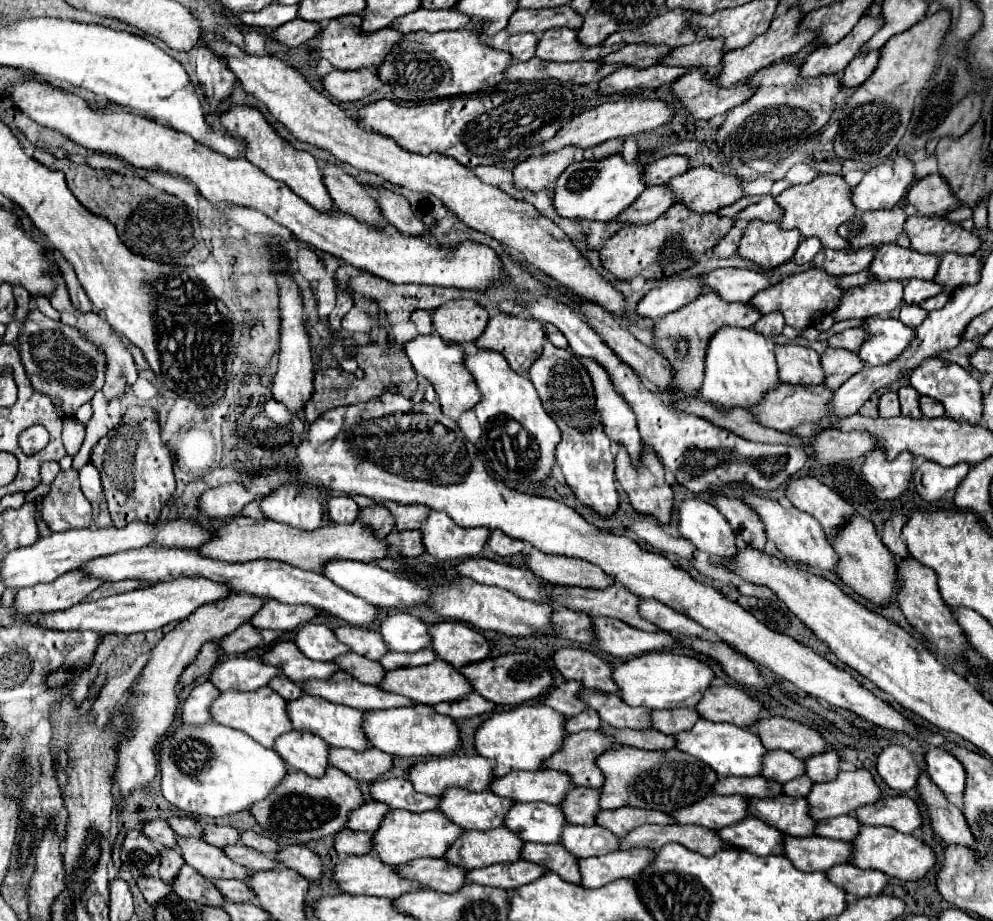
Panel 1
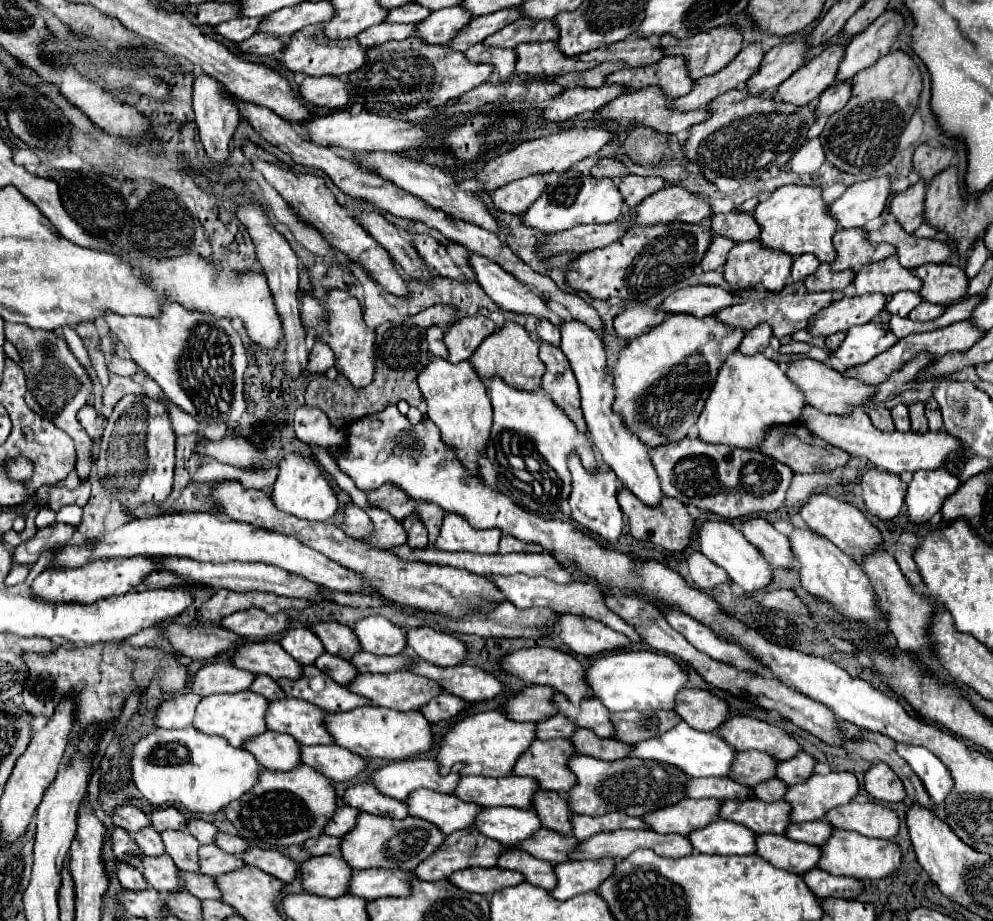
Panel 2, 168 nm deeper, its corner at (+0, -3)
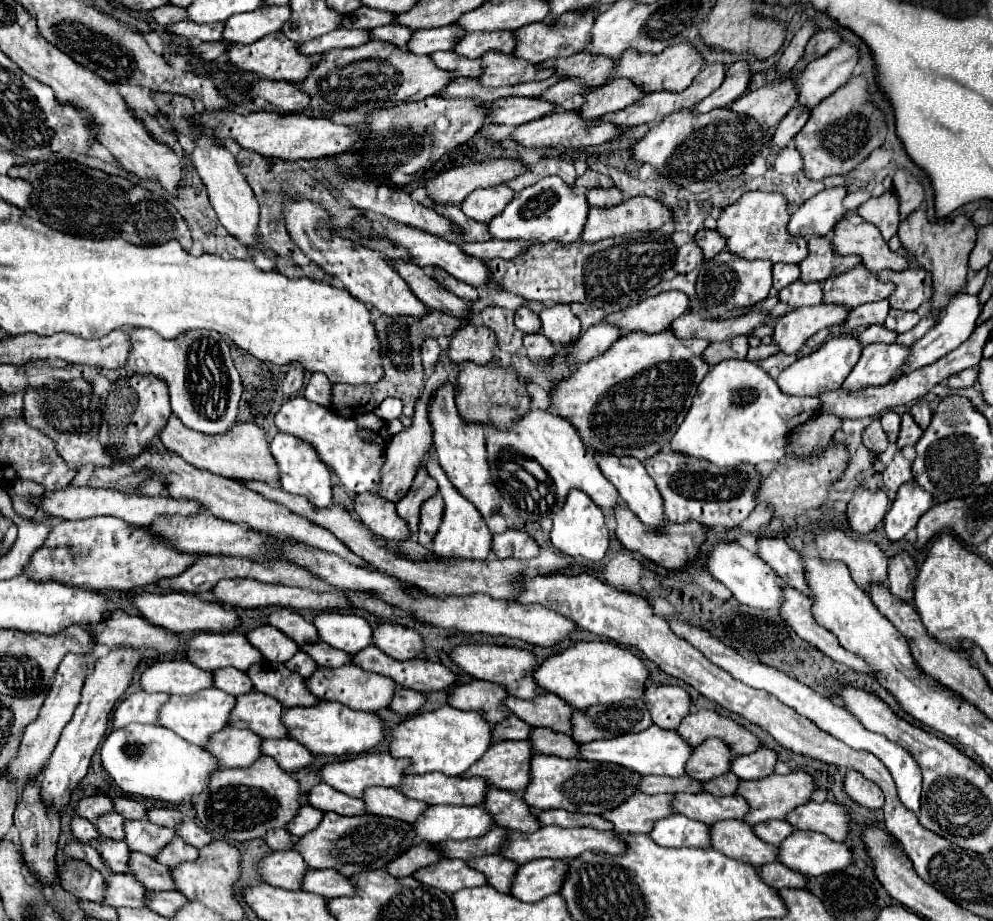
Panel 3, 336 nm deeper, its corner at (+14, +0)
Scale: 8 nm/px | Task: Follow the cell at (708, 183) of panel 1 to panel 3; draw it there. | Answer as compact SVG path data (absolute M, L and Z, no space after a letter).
M632 197L632 199L622 201L616 207L610 207L610 209L592 207L588 211L588 219L586 219L586 225L584 225L580 241L584 241L584 243L596 243L596 241L602 241L606 237L618 237L618 235L624 235L624 233L656 231L656 229L660 229L668 221L672 221L672 213L660 201L650 199L650 197Z

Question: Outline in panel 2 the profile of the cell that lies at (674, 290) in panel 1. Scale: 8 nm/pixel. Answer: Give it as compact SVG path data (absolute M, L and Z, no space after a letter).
M632 306L622 310L616 318L614 318L614 330L616 336L622 338L636 338L640 334L646 334L648 330L652 330L654 326L662 324L668 316L664 316L664 312L656 312L656 308L652 306Z

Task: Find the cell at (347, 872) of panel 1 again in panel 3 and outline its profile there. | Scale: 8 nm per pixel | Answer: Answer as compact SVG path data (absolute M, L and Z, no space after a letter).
M274 851L258 861L258 873L264 883L282 889L300 889L302 877L306 873L306 863L298 851Z

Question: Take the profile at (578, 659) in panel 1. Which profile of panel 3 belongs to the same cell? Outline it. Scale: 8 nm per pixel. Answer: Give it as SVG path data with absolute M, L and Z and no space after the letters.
M472 643L472 645L458 645L450 651L450 659L464 669L474 679L492 681L496 685L502 685L508 695L516 699L532 699L540 693L538 685L532 681L534 665L540 663L534 653L516 649L516 647L500 647L500 645L488 645L488 643Z

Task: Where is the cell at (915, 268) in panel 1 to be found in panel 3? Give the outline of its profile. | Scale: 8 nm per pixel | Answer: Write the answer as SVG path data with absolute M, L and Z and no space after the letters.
M858 265L840 277L830 277L828 281L824 281L822 303L854 309L864 303L886 299L892 291L894 285L878 281L868 269Z

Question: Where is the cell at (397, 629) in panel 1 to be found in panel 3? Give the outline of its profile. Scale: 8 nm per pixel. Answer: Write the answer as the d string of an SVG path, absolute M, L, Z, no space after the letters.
M324 611L318 613L312 623L316 625L320 641L350 655L372 645L372 627L360 615Z

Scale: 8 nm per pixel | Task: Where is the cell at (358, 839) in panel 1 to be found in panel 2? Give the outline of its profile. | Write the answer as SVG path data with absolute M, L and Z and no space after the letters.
M322 834L318 838L312 838L306 842L306 850L312 856L324 856L324 854L332 854L332 856L340 856L340 840L342 838L334 838L328 834Z

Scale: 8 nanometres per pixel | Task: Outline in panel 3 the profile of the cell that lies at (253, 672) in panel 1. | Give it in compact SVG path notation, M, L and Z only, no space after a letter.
M186 659L158 661L140 677L140 689L146 693L192 695L212 685L212 673L190 665Z

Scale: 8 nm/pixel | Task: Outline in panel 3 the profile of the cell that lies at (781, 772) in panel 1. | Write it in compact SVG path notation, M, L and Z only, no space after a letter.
M710 737L710 741L704 741L702 745L694 747L694 753L690 755L690 761L686 765L686 775L698 781L708 781L722 773L728 773L732 757L734 753L728 749L726 743L716 737Z

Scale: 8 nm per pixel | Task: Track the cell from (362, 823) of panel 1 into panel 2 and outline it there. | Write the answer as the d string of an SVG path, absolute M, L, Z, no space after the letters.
M340 808L332 820L326 824L324 832L330 836L346 836L346 832L350 832L356 826L356 816L360 816L362 812L356 812L356 808Z

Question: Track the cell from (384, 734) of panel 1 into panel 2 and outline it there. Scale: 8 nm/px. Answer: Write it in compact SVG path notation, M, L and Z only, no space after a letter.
M362 706L350 712L328 714L326 728L334 736L338 746L344 746L364 758L382 758L382 760L406 760L418 754L430 752L434 746L432 724L424 718L422 712L398 712L390 708Z

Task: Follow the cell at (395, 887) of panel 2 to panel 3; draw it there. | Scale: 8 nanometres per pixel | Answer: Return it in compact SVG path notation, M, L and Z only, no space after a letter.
M308 869L302 877L302 891L310 891L326 899L350 897L354 895L354 885L348 881L348 877L340 875L338 871L334 873L334 869L324 869L324 871Z

